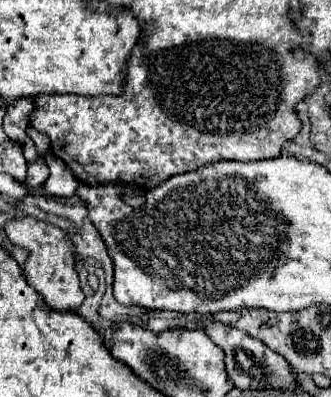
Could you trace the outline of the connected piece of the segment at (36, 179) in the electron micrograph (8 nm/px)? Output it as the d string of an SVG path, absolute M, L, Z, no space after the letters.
M38 158L28 164L28 178L26 178L28 186L42 186L48 176L50 176L50 170L48 170L44 158Z

